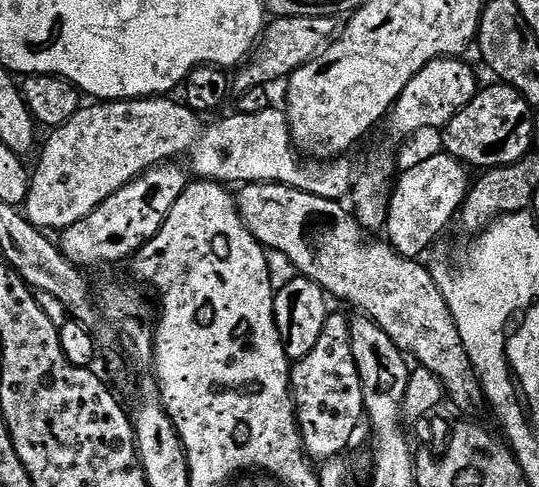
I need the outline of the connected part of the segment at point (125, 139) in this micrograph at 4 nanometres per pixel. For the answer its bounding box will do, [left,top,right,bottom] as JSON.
[22,97,354,229]

